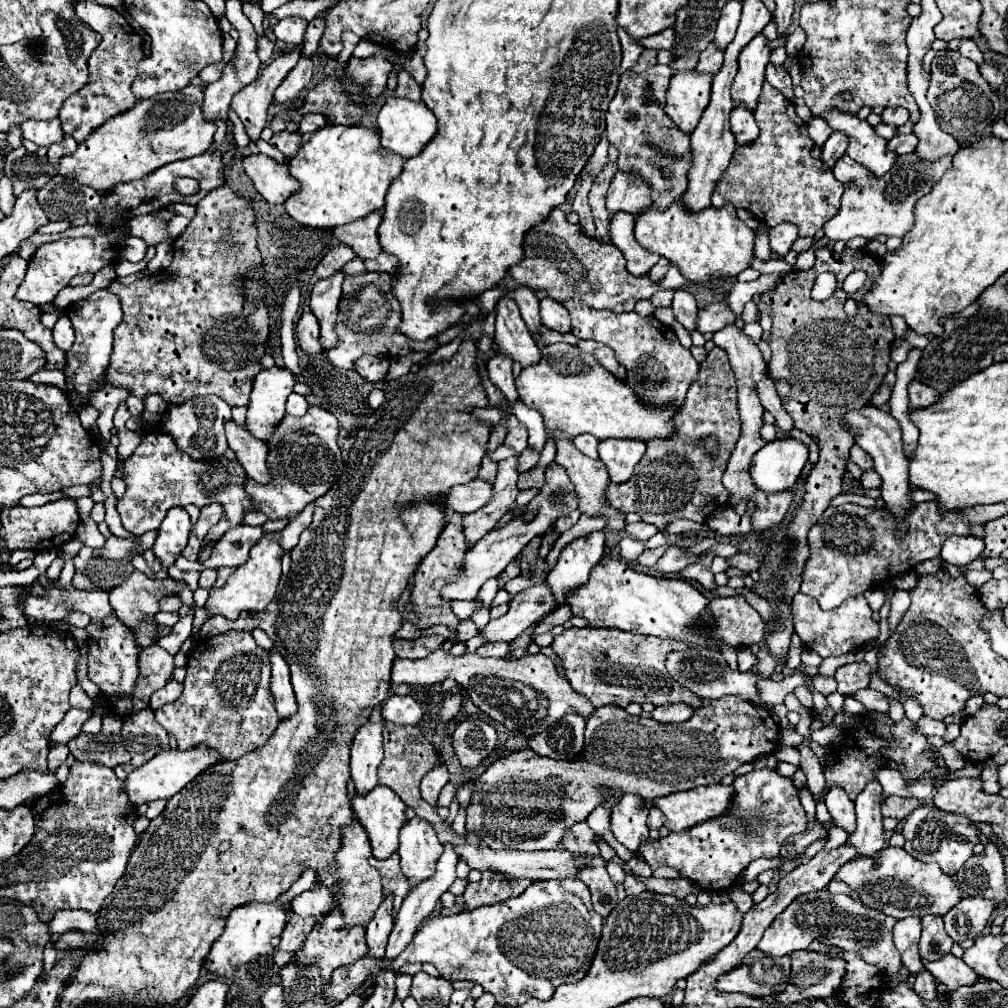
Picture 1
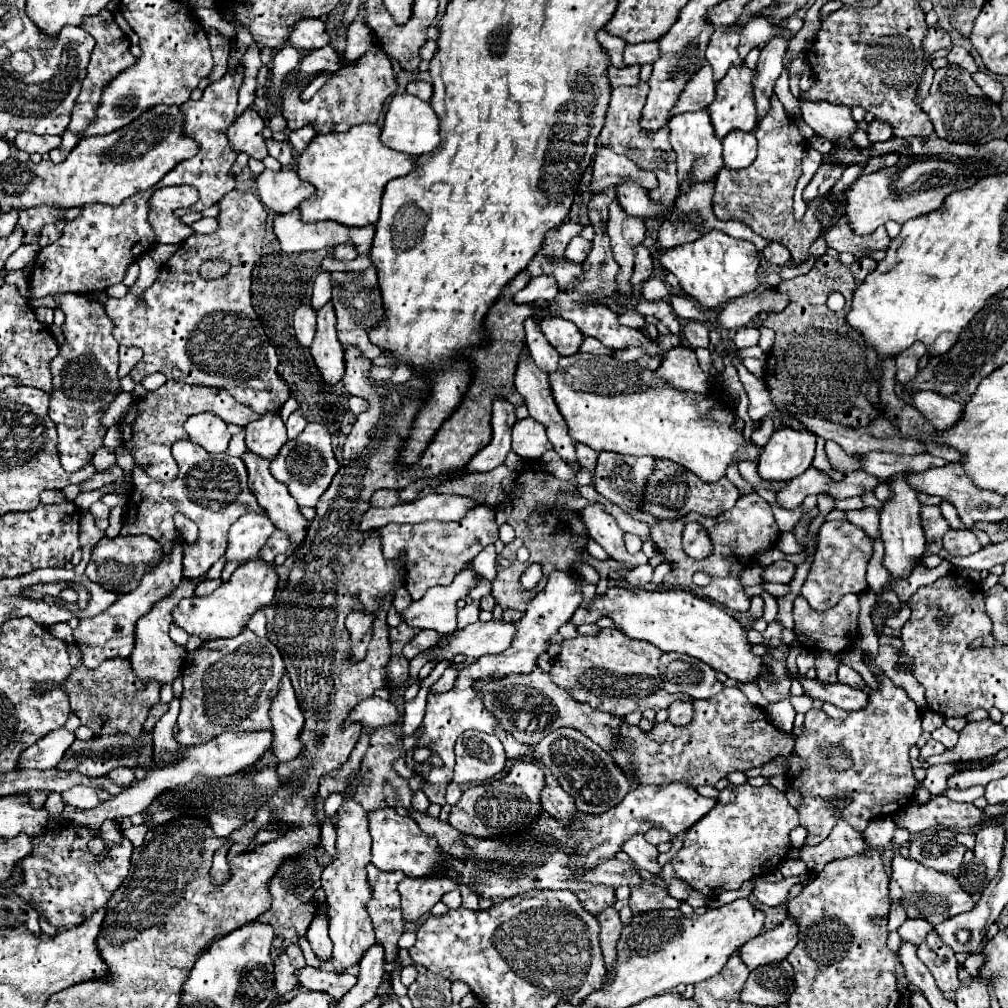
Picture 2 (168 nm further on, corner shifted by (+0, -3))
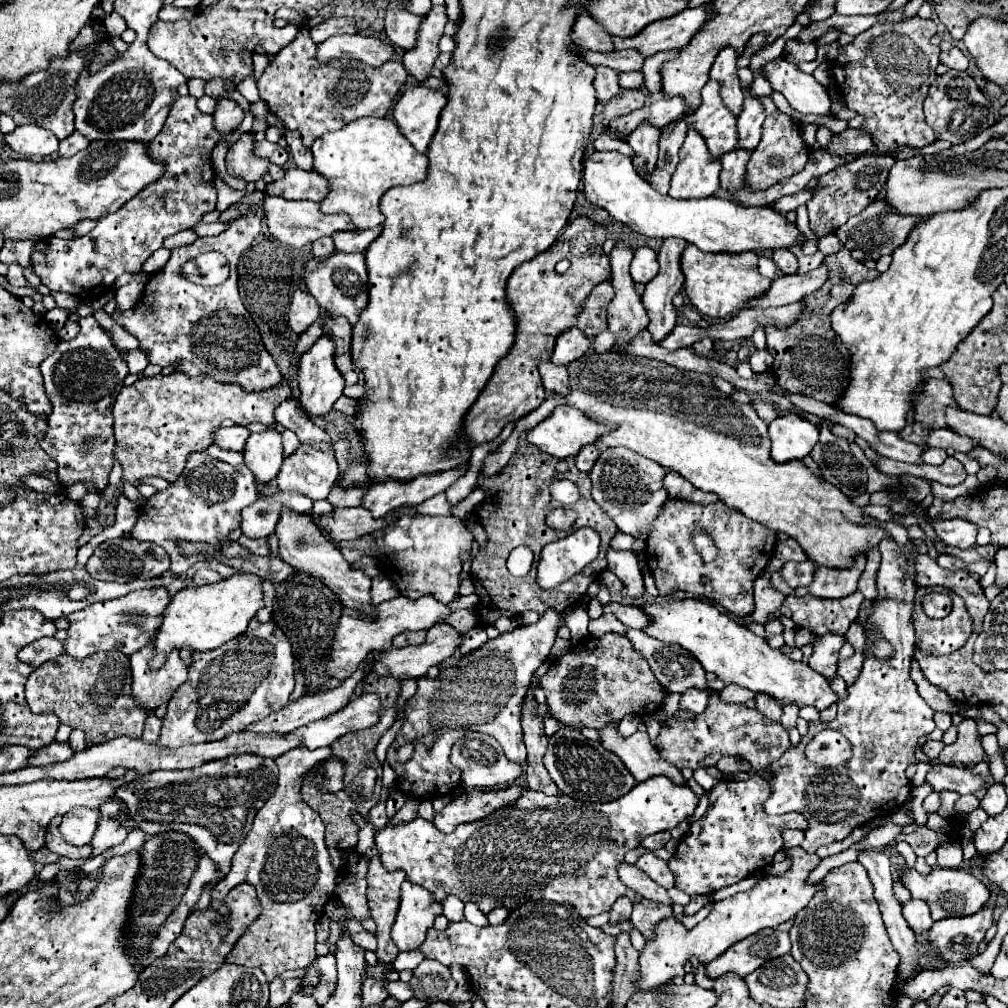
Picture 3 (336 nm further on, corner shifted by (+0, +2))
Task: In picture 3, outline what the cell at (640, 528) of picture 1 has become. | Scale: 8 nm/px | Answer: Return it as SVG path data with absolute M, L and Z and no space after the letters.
M617 531L613 535L613 539L609 541L609 547L617 549L617 551L629 551L631 545L633 545L633 537L629 537L627 533L621 533L621 531Z

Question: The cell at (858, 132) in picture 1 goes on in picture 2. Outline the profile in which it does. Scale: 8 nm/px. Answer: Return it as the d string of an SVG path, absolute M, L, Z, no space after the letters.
M801 102L803 120L819 134L831 140L837 148L859 150L851 136L857 132L857 122L851 116L849 106L831 102Z

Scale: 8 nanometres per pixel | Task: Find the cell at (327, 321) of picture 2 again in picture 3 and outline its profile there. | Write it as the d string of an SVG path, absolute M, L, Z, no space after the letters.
M321 335L319 341L301 357L301 367L299 367L299 407L303 409L305 415L309 417L319 417L327 415L333 407L333 403L343 395L345 379L333 365L333 341L327 335Z

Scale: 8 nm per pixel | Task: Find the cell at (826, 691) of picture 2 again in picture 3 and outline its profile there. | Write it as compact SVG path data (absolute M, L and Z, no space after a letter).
M681 599L667 601L665 605L653 603L643 607L643 611L651 619L649 627L643 629L647 635L689 649L703 665L703 669L715 673L725 685L735 683L753 693L765 693L781 705L811 705L817 711L823 711L837 701L837 695L831 691L827 679L821 677L821 673L809 669L809 665L801 661L789 659L779 649L771 649L765 637L759 637L747 627L735 623L731 617L719 613L709 603L703 603L699 599Z

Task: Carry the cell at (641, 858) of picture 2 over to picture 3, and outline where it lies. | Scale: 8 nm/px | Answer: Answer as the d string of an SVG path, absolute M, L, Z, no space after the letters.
M649 849L639 857L637 867L643 869L655 883L659 883L659 885L665 887L665 889L671 889L673 883L675 883L675 877L673 877L673 873L669 871L667 863L665 863L663 859L655 857L653 851L649 851Z

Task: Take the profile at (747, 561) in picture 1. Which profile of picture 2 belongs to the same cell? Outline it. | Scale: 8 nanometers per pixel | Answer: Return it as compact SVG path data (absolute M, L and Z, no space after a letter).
M779 560L773 562L771 566L763 568L763 580L765 582L781 582L781 584L789 584L791 578L795 574L795 564L787 562L787 560Z

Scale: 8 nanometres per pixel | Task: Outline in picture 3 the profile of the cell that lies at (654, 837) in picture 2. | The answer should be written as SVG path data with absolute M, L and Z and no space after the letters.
M661 831L661 833L657 833L657 835L649 835L641 845L645 847L645 849L661 849L661 847L665 847L665 843L671 839L671 833L669 831Z

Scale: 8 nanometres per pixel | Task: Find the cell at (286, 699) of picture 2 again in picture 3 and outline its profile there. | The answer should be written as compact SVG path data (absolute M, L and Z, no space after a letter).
M321 747L315 751L291 749L275 759L279 767L277 789L255 815L249 835L233 857L229 875L211 889L209 907L219 913L219 921L227 921L231 913L225 907L227 893L241 883L255 887L261 903L261 915L251 921L225 961L261 969L267 983L287 969L303 969L315 961L315 923L321 919L325 903L329 903L329 899L335 895L337 873L325 847L325 827L321 825L317 813L305 805L299 793L303 775L309 773L319 761L327 759L329 749L331 747Z

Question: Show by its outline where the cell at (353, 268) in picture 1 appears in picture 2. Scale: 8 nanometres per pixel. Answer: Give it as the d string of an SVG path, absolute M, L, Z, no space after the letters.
M321 270L315 278L315 290L313 290L313 300L311 306L315 310L319 310L319 306L323 306L327 300L331 300L331 272Z

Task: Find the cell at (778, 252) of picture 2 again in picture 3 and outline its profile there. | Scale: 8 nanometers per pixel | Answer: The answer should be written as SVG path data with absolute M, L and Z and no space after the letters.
M777 251L777 253L773 253L773 263L779 267L779 271L783 273L783 275L793 275L793 273L797 273L797 269L799 269L799 265L797 265L797 257L793 255L793 253L781 253L781 251Z

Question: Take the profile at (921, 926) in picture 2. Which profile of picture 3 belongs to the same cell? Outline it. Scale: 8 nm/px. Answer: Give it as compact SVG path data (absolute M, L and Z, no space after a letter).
M909 899L905 905L903 905L903 917L907 919L909 927L915 931L915 933L927 933L929 927L933 925L933 919L929 915L929 907L925 901L919 901L919 899Z

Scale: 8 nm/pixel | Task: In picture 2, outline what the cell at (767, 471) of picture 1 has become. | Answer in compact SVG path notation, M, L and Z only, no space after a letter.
M781 426L763 448L757 472L767 482L787 482L801 476L813 462L815 434Z

